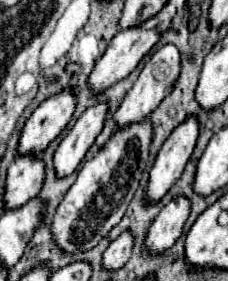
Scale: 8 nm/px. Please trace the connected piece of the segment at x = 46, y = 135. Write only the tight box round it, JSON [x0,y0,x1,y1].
[18,90,74,156]

